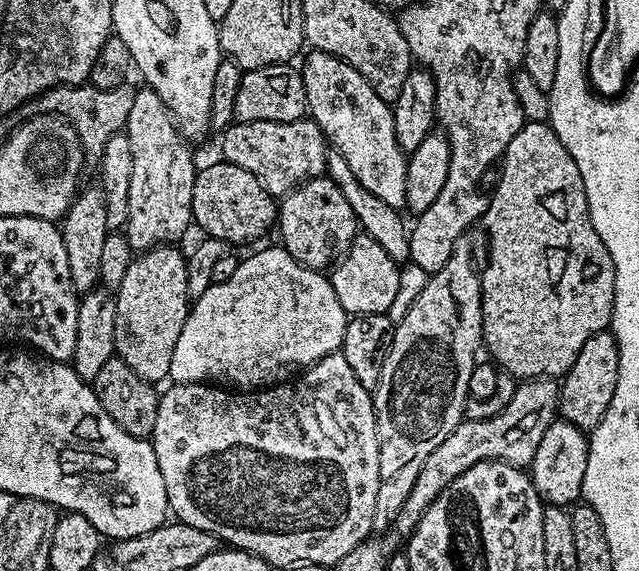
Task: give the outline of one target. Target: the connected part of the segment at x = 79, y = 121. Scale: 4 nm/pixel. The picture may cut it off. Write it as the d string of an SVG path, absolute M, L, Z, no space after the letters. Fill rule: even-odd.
M125 82L116 88L102 90L93 88L91 83L63 84L57 88L46 90L35 100L27 100L22 105L28 116L41 114L55 114L70 121L78 134L80 144L84 148L84 159L89 165L99 165L102 154L106 150L106 142L114 138L116 132L124 132L124 124L130 118L130 109L134 103L134 94L137 89Z

